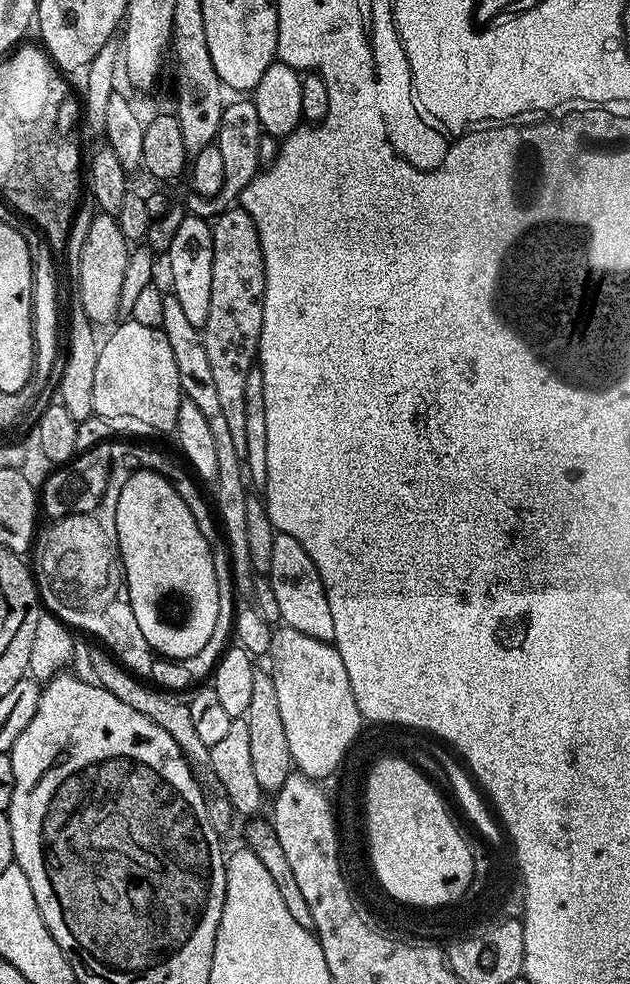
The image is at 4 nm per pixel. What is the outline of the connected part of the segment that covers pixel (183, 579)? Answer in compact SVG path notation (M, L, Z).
M139 470L122 486L116 515L131 576L138 630L161 657L186 661L210 642L214 622L218 622L218 578L214 574L212 545L198 530L190 506L172 492L166 480L143 476Z

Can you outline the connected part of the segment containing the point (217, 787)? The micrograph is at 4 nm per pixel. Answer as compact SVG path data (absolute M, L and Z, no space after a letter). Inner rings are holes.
M92 647L96 648L92 648L88 652L88 668L92 671L91 679L100 687L110 690L110 694L114 694L114 698L126 702L126 706L138 710L138 714L146 714L146 718L150 718L150 722L162 726L162 730L166 730L166 734L170 734L170 738L174 738L174 742L180 747L180 753L184 755L184 759L190 766L192 777L202 790L202 802L206 802L206 814L210 818L210 822L218 830L224 830L224 827L234 819L230 794L226 794L218 774L214 774L214 762L210 762L209 748L206 746L206 742L202 742L198 738L194 722L190 719L188 700L180 697L183 695L177 694L175 691L161 690L151 683L141 680L103 647Z

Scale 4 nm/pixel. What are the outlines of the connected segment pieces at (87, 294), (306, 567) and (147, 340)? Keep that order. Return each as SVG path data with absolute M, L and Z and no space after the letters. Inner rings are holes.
M96 214L90 223L89 234L82 247L81 265L78 266L79 298L82 300L84 311L96 326L108 323L111 325L117 319L129 251L130 244L124 239L119 219L115 215Z
M276 532L273 538L270 570L266 575L270 586L274 586L274 598L278 601L278 614L287 627L310 634L310 638L334 641L334 618L330 615L330 602L324 593L318 566L302 550L302 542L290 534Z
M131 318L124 322L117 323L108 341L99 345L93 413L111 422L137 420L156 432L171 433L176 427L182 393L170 342L166 342L166 334L160 327L142 326L142 322Z

